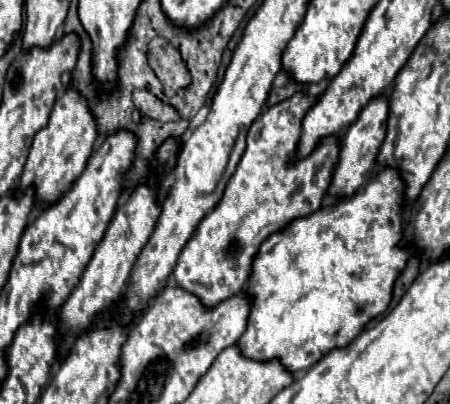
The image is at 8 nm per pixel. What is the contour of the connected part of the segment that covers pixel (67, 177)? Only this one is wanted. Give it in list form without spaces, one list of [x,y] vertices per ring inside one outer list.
[[[68,87],[62,93],[62,97],[54,103],[48,125],[42,127],[34,137],[34,145],[30,149],[24,173],[18,183],[18,193],[22,189],[34,185],[36,197],[44,205],[58,201],[70,189],[72,181],[84,171],[84,167],[92,155],[96,137],[98,137],[98,123],[96,123],[94,113],[88,107],[86,97],[78,89]]]

